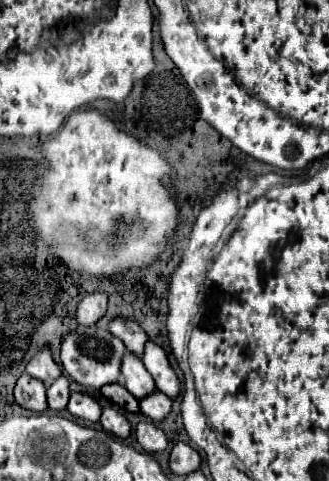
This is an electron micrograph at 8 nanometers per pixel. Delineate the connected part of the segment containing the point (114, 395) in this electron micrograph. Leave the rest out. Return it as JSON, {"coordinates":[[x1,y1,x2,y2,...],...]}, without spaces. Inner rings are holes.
{"coordinates":[[111,383,111,385,105,385,101,389,101,393,115,405,119,405,121,409,125,411,133,411,137,413,139,411,139,401,121,385,121,383]]}

